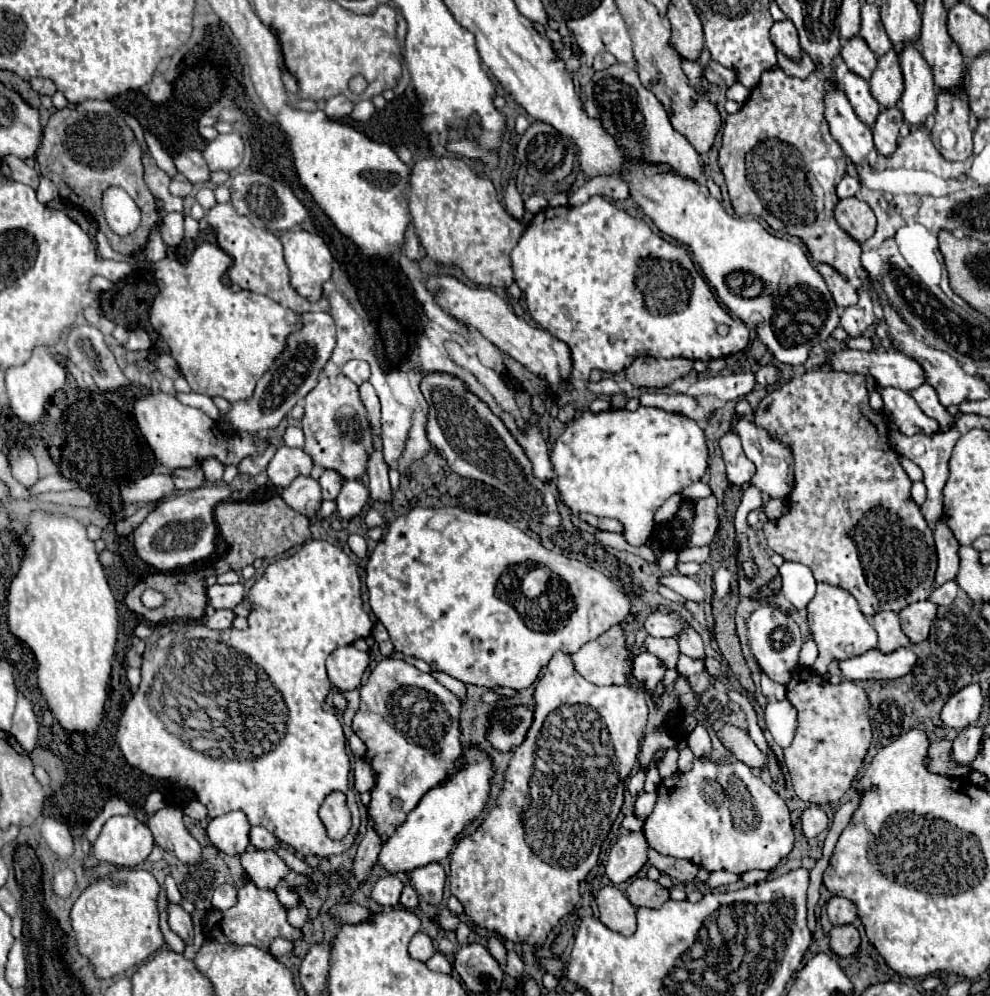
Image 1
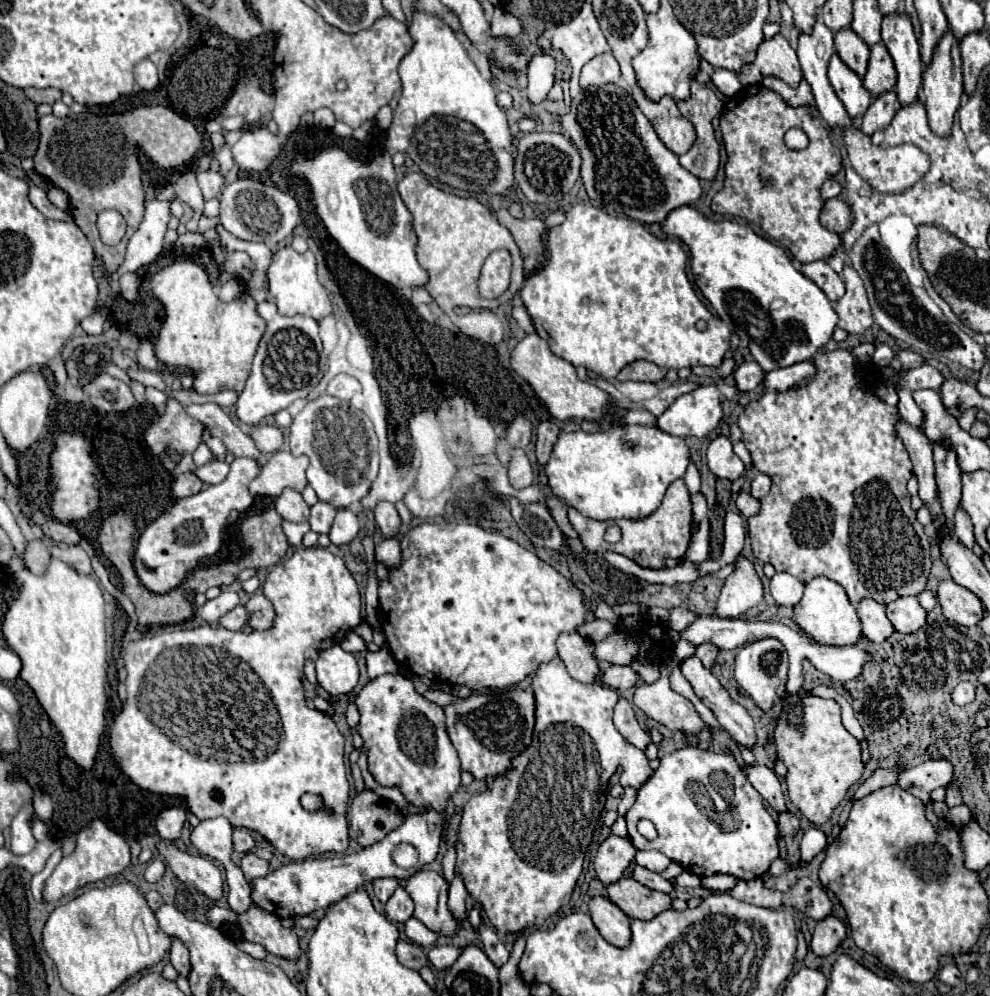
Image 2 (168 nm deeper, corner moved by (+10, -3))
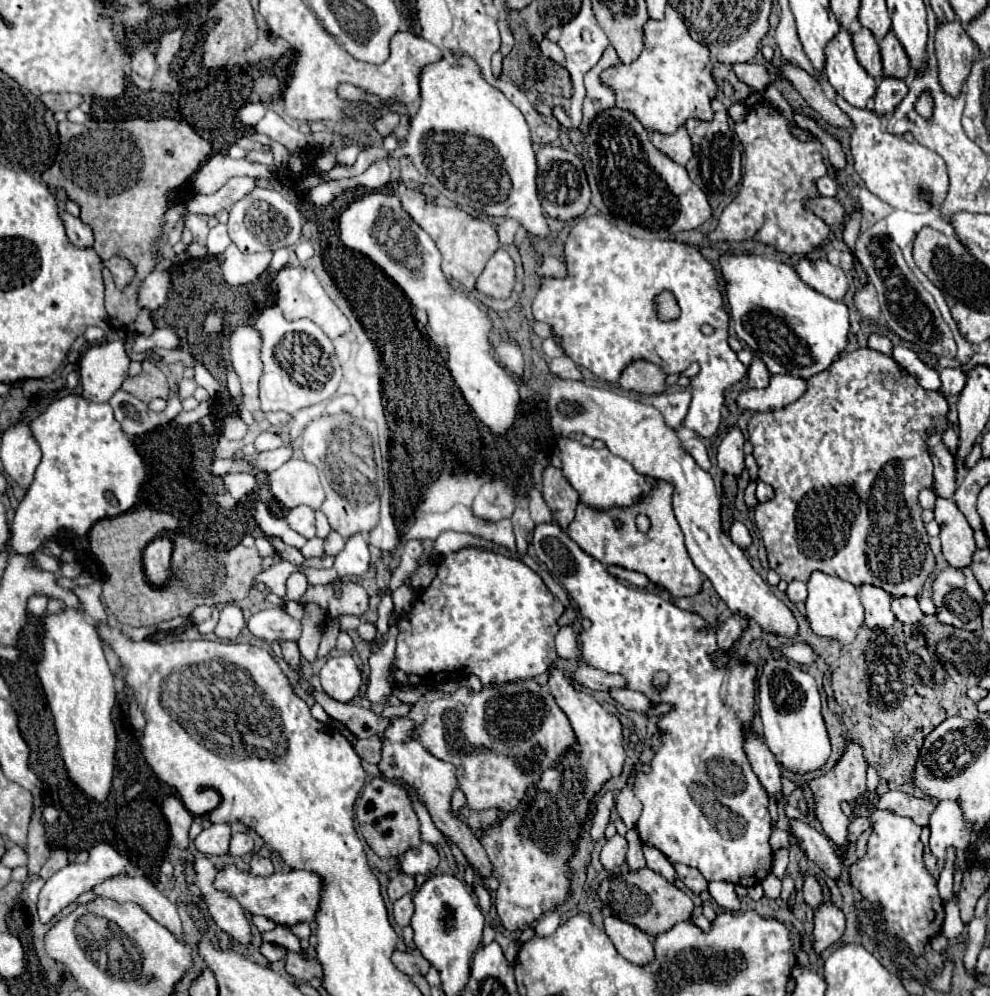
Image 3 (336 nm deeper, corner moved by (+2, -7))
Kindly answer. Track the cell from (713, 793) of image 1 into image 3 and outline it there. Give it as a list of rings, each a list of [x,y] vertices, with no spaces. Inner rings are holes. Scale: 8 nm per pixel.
[[[555,522],[535,526],[533,548],[547,570],[559,578],[579,616],[591,620],[591,628],[579,634],[581,658],[597,670],[621,674],[627,688],[643,692],[651,706],[659,706],[663,700],[671,702],[671,710],[661,714],[657,722],[661,746],[649,762],[649,774],[635,772],[633,792],[643,804],[641,818],[635,826],[641,842],[655,846],[673,862],[699,868],[709,882],[725,880],[741,886],[755,886],[763,882],[771,872],[773,862],[773,850],[769,846],[769,836],[773,832],[769,798],[765,796],[765,790],[751,770],[743,750],[745,738],[753,728],[757,666],[743,660],[737,652],[729,652],[729,660],[721,668],[713,666],[713,660],[719,658],[721,652],[717,648],[715,630],[699,614],[681,610],[651,592],[617,582],[617,578],[613,578],[601,562],[585,554]],[[661,670],[669,674],[669,684],[663,692],[657,692],[651,678]]]

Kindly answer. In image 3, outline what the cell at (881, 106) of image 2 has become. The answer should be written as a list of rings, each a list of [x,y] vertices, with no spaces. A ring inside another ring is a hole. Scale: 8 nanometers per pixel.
[[[891,76],[883,78],[877,86],[877,92],[875,92],[875,112],[879,116],[893,112],[895,106],[905,98],[905,94],[907,94],[905,80],[891,78]]]

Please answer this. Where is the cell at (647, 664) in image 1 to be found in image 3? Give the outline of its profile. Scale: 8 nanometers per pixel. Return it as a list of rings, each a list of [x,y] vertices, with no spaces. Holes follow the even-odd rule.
[[[587,664],[577,666],[573,682],[579,684],[581,688],[601,690],[601,692],[605,692],[605,688],[625,688],[625,680],[621,680],[621,676],[613,676],[613,674],[589,668]]]

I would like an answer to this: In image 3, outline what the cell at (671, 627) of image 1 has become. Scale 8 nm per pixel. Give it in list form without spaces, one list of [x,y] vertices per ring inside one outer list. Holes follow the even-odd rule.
[[[793,640],[789,644],[783,644],[783,646],[779,646],[779,650],[781,650],[783,656],[787,656],[787,658],[799,662],[799,664],[811,664],[815,660],[815,654],[813,654],[811,646],[807,646],[801,640]]]

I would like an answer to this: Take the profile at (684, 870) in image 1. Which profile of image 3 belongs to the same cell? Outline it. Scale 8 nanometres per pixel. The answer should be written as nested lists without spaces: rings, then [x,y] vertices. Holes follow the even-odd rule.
[[[801,872],[801,876],[803,876],[803,898],[805,898],[805,902],[807,902],[811,908],[817,908],[817,904],[821,904],[821,900],[823,900],[821,886],[819,886],[819,882],[817,882],[813,876],[809,876],[807,872]]]

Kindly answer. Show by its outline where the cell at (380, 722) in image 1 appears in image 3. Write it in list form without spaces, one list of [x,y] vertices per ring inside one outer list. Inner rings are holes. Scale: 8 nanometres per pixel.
[[[407,718],[393,720],[393,724],[385,732],[389,742],[383,744],[383,758],[379,762],[381,774],[389,780],[403,780],[411,788],[415,788],[421,802],[427,806],[435,826],[461,848],[465,858],[473,864],[473,868],[481,876],[491,876],[491,862],[487,858],[485,848],[471,834],[471,830],[467,826],[463,826],[461,822],[457,822],[457,818],[451,814],[451,794],[457,786],[457,782],[453,780],[453,768],[449,768],[449,764],[445,764],[443,760],[437,760],[435,756],[429,756],[429,752],[425,752],[425,748],[421,748],[421,744],[415,738],[411,738],[413,732],[415,732],[415,724],[411,720],[407,720]]]

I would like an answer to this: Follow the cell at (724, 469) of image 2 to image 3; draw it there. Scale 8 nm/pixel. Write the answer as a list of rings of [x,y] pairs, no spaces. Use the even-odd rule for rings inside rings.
[[[731,426],[727,436],[723,438],[719,450],[717,450],[717,462],[723,472],[733,474],[733,476],[739,476],[743,472],[743,468],[745,468],[743,442],[745,442],[743,432],[737,426]]]

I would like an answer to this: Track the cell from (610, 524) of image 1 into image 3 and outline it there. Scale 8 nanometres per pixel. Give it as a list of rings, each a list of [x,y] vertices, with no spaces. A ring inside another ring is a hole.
[[[655,484],[649,492],[645,492],[637,504],[627,508],[609,508],[609,510],[595,510],[583,502],[577,504],[575,520],[567,526],[567,534],[573,542],[579,544],[583,552],[593,556],[605,566],[621,566],[627,570],[641,572],[649,578],[651,584],[669,590],[673,598],[695,596],[701,592],[703,574],[693,568],[691,558],[685,548],[683,532],[673,516],[671,508],[671,486],[669,484]],[[639,514],[647,514],[651,520],[649,532],[639,532],[635,526],[635,518]],[[615,520],[623,522],[623,530],[615,528]]]

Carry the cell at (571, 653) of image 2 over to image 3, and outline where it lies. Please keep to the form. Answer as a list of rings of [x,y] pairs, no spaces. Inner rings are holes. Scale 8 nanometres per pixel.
[[[561,626],[557,636],[555,636],[555,646],[557,654],[567,660],[577,660],[579,656],[579,646],[577,646],[577,636],[571,630],[571,626]]]

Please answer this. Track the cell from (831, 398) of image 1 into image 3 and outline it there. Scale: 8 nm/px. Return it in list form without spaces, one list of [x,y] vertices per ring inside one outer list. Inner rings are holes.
[[[859,348],[855,352],[841,354],[825,372],[819,372],[817,376],[809,378],[807,390],[793,404],[789,404],[777,412],[765,412],[765,414],[751,416],[747,432],[749,432],[749,442],[753,444],[755,462],[759,466],[759,480],[763,480],[775,488],[775,498],[771,502],[759,504],[755,508],[755,524],[767,546],[769,566],[781,576],[781,580],[807,582],[813,570],[821,570],[825,574],[849,580],[855,586],[875,584],[895,598],[897,596],[917,596],[921,592],[925,580],[933,574],[935,562],[933,562],[933,552],[929,548],[929,536],[927,536],[923,520],[921,520],[921,506],[917,502],[917,496],[921,490],[933,486],[933,474],[931,474],[933,466],[931,466],[931,456],[927,452],[927,432],[929,432],[929,428],[933,428],[933,432],[943,434],[949,428],[947,412],[949,412],[949,404],[947,404],[945,396],[925,390],[919,384],[917,376],[913,376],[911,372],[901,368],[891,356],[885,356],[871,348]]]

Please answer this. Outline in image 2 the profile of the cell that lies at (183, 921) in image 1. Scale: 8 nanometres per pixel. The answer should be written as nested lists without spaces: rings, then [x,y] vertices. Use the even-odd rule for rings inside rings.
[[[171,936],[169,960],[171,960],[171,964],[175,966],[175,970],[177,970],[179,974],[183,974],[183,976],[189,974],[189,950],[187,950],[185,944],[183,944],[179,938],[175,938],[175,936]]]

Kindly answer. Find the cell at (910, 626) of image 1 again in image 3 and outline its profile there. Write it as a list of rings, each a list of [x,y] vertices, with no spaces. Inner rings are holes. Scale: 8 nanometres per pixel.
[[[893,598],[891,600],[891,610],[897,616],[897,620],[901,620],[903,624],[917,624],[923,618],[923,612],[919,610],[917,598]]]

